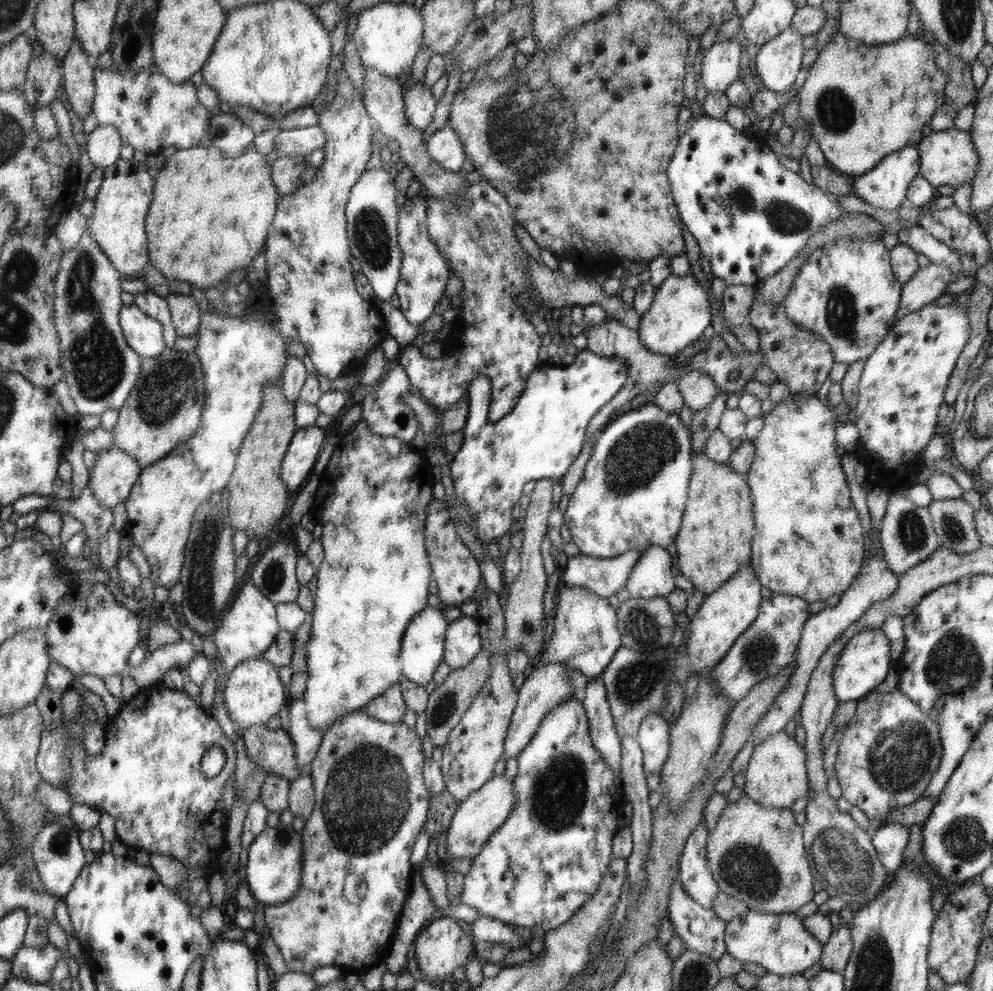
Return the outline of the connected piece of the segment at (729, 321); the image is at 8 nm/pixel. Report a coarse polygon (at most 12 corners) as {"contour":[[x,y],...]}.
{"contour":[[730,284],[722,292],[722,317],[733,330],[744,324],[754,285]]}

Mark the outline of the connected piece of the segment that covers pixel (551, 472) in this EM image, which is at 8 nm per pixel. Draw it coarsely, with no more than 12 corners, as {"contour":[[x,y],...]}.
{"contour":[[579,351],[533,370],[507,418],[468,388],[456,499],[494,550],[530,480],[565,477],[629,378]]}

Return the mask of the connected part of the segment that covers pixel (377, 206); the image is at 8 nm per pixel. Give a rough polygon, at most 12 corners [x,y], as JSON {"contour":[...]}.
{"contour":[[364,171],[345,208],[352,254],[377,303],[401,278],[396,188]]}

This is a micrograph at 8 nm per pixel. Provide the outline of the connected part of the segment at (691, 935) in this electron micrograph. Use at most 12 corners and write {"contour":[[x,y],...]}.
{"contour":[[679,878],[667,915],[690,951],[716,962],[727,922],[686,894]]}

